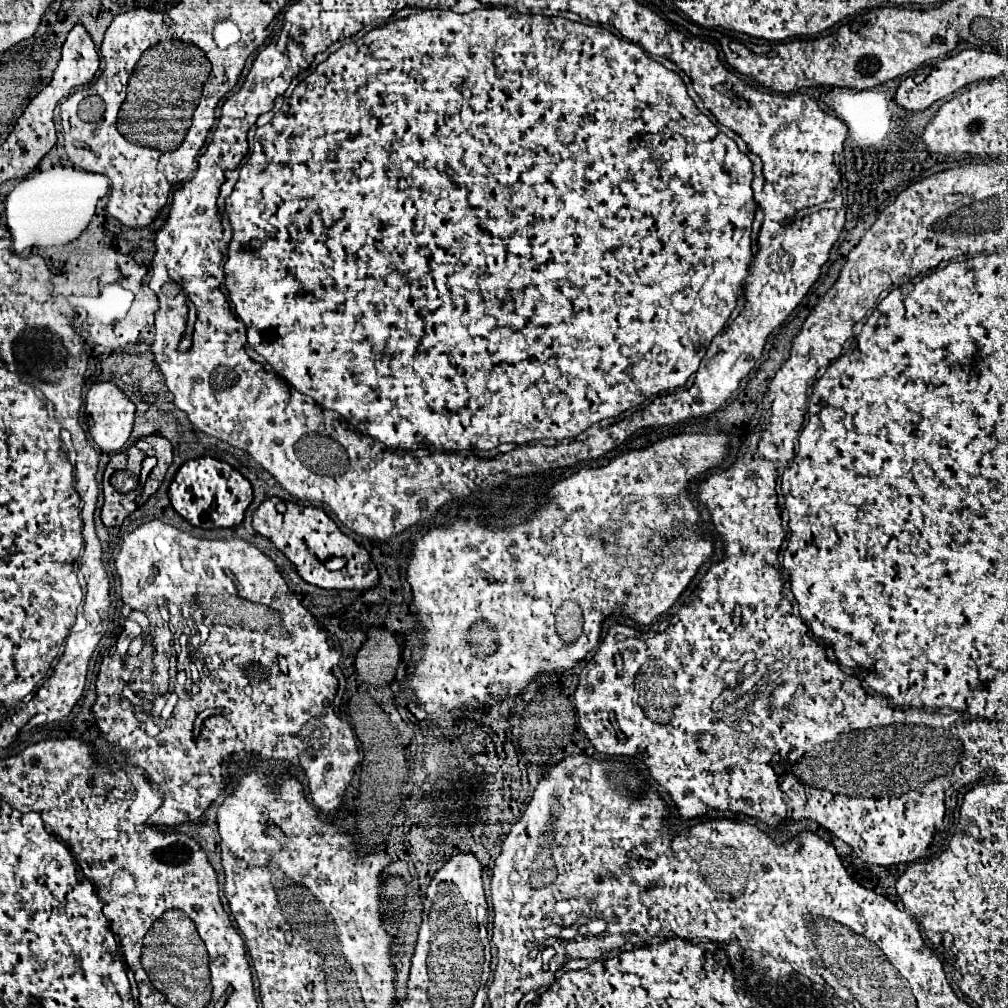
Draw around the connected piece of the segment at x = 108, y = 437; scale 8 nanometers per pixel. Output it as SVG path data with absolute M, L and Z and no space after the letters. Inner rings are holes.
M96 382L90 386L88 394L86 394L86 416L88 416L88 434L92 436L94 444L104 450L104 452L118 452L130 432L132 432L132 424L134 424L134 404L126 398L126 394L122 394L116 384L112 382Z

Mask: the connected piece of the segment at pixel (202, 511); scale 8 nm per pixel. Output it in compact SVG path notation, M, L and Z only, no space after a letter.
M210 456L188 460L172 480L168 490L174 510L200 528L236 528L244 520L246 508L252 504L250 482L230 464Z

